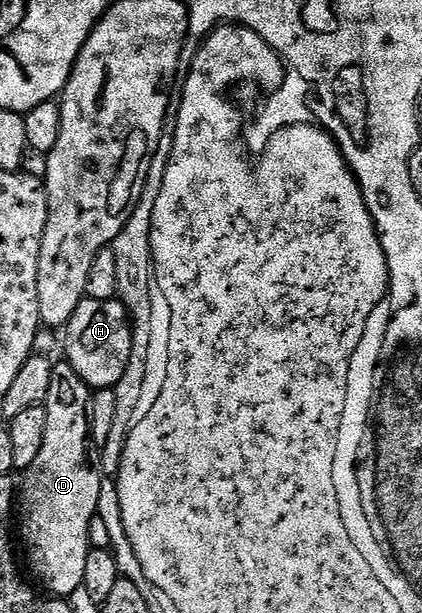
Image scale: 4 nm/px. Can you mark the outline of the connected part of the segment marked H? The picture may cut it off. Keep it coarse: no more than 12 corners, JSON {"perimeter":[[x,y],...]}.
{"perimeter":[[85,297],[64,333],[67,364],[93,390],[134,352],[120,300]]}

